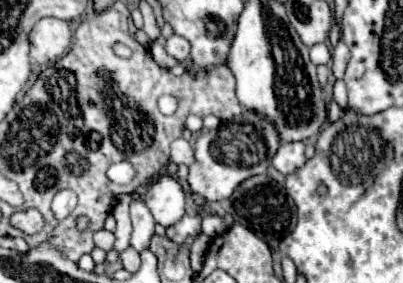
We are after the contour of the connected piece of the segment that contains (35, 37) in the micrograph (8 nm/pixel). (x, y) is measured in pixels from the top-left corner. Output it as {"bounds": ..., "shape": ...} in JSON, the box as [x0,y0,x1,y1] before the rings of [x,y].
{"bounds":[30,18,72,64],"shape":[[[42,18],[30,32],[30,56],[38,64],[56,62],[70,48],[72,30],[66,20]]]}

